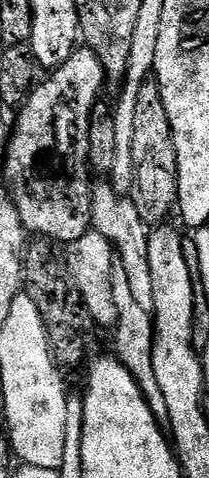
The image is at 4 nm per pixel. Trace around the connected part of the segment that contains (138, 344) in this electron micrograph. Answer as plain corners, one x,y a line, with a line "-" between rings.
114,264
111,273
113,302
116,303
116,321
112,328
114,334
113,356
118,358
119,363
136,379
152,415
159,425
168,426
168,407
164,404
164,394
160,392
160,386
156,384
156,371
152,368
152,347
154,346
154,318
139,307
136,298
128,284
128,275
124,267

